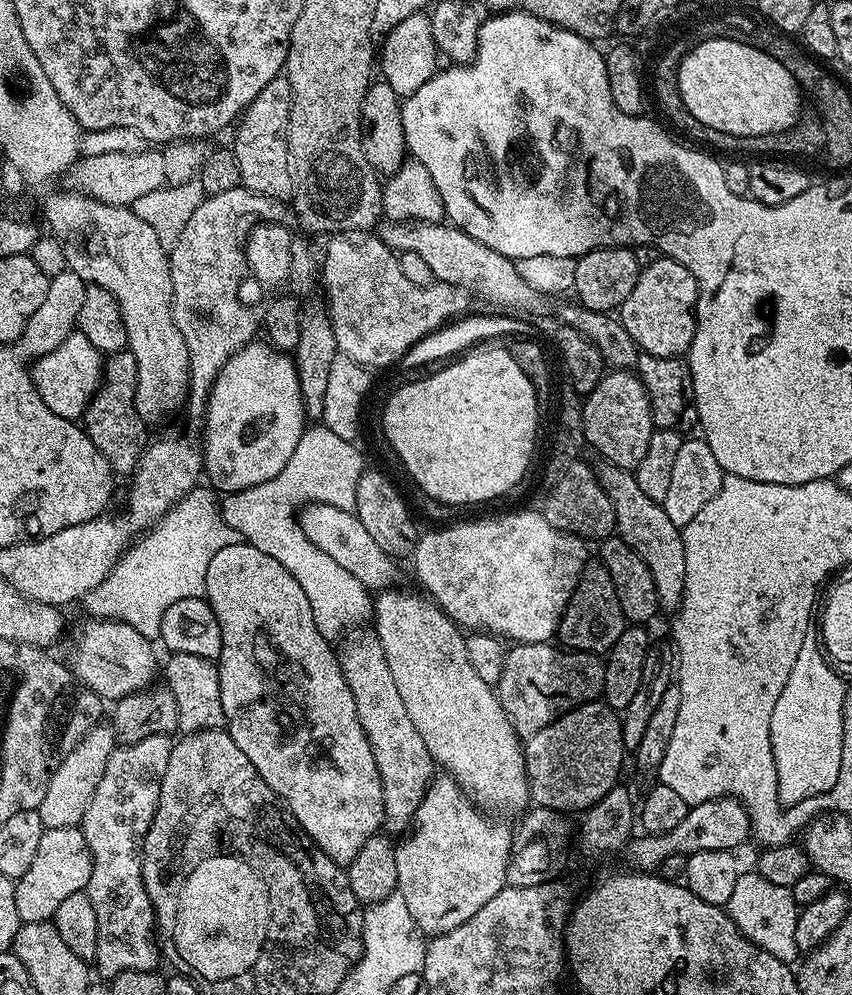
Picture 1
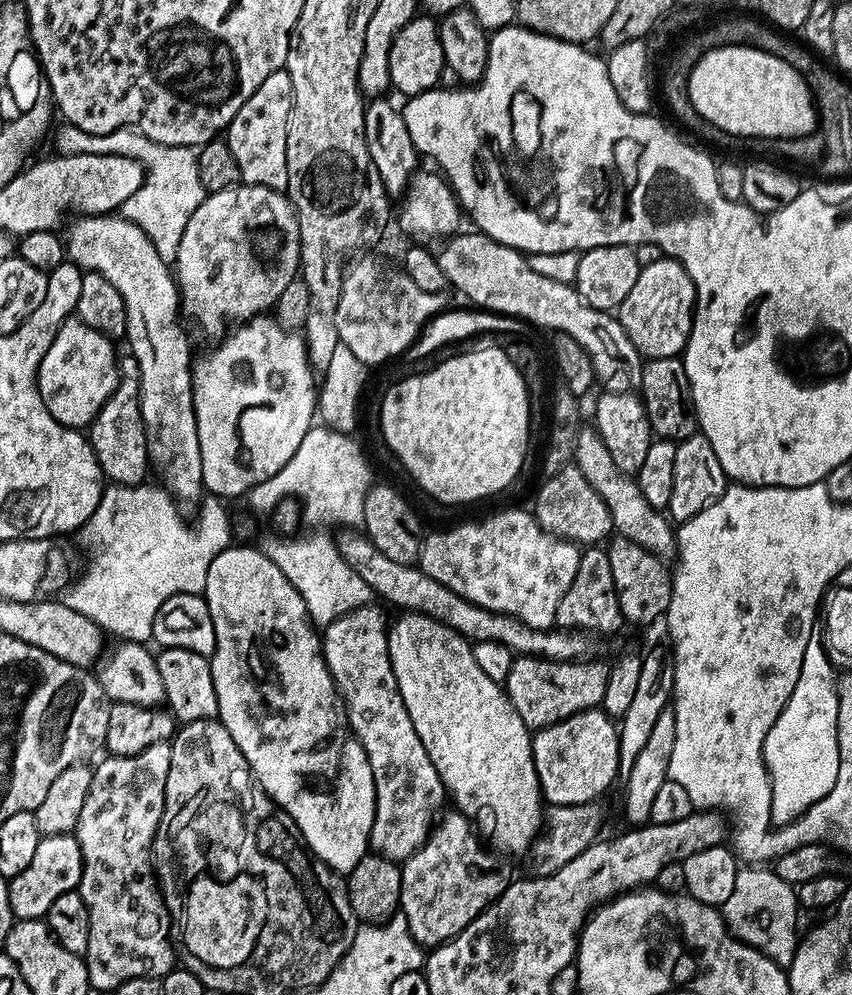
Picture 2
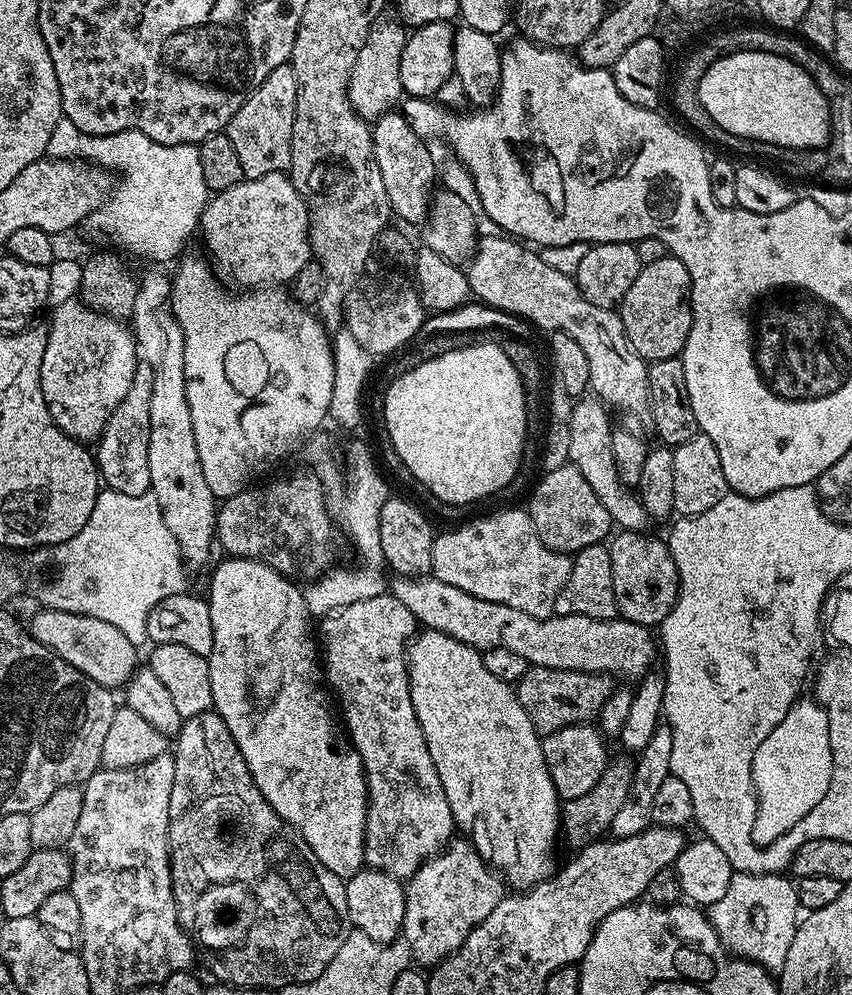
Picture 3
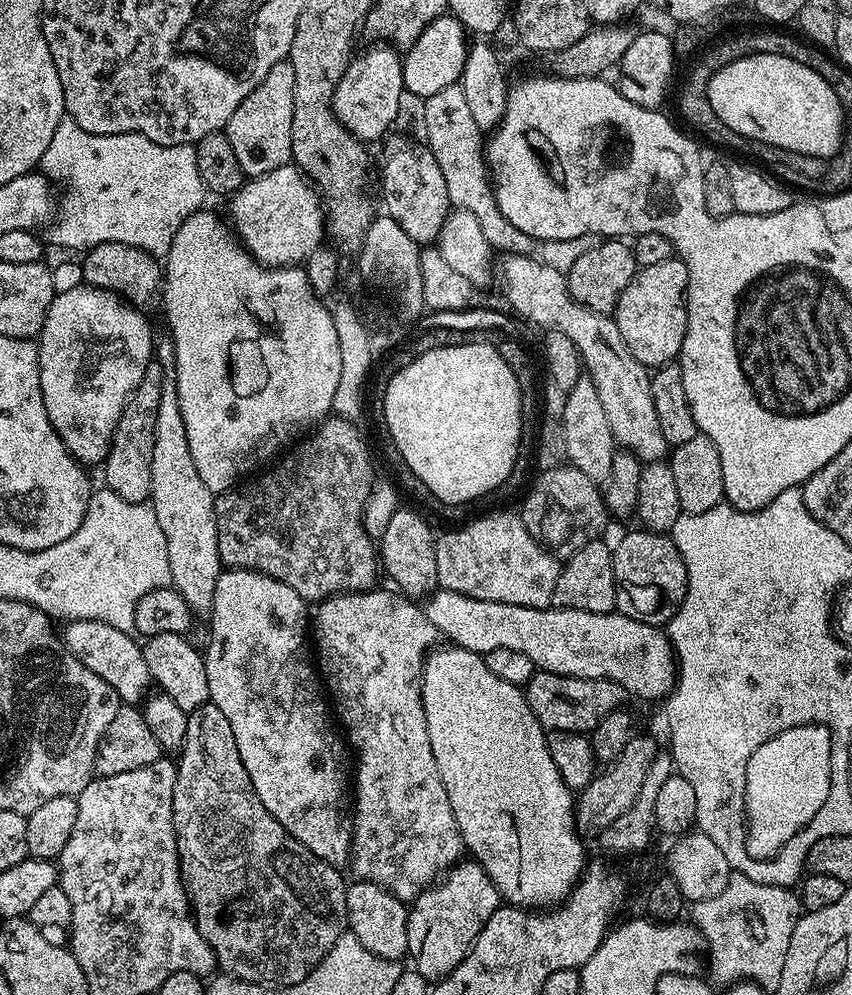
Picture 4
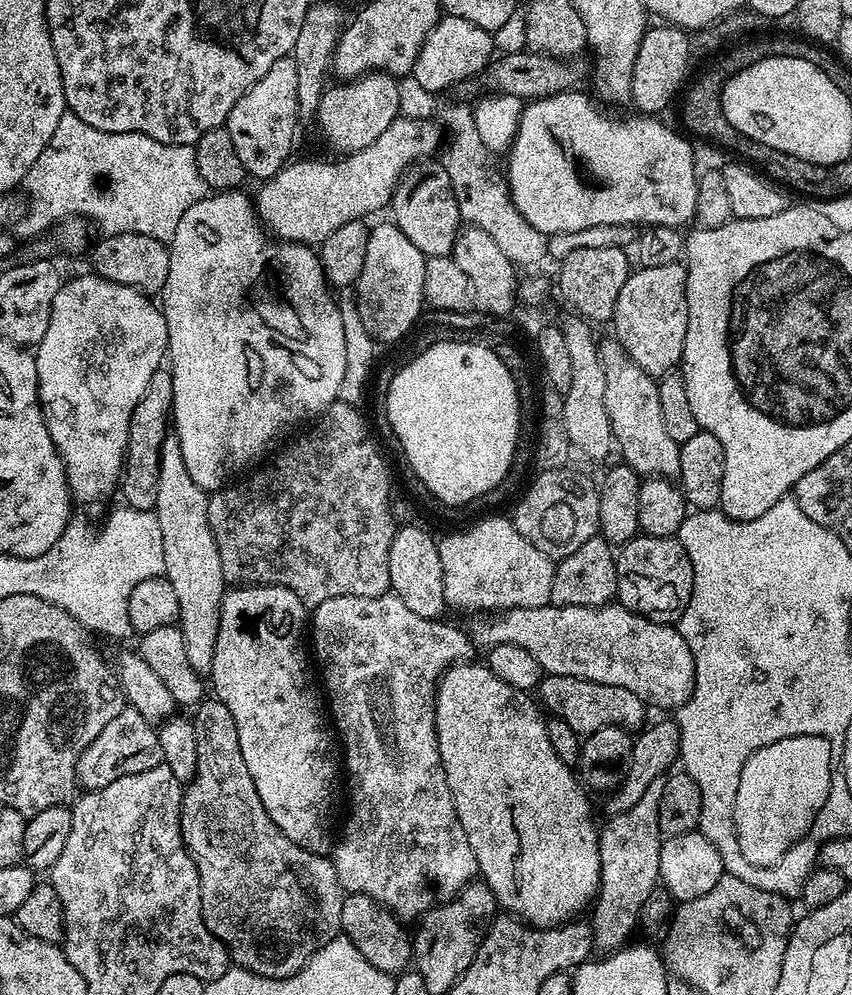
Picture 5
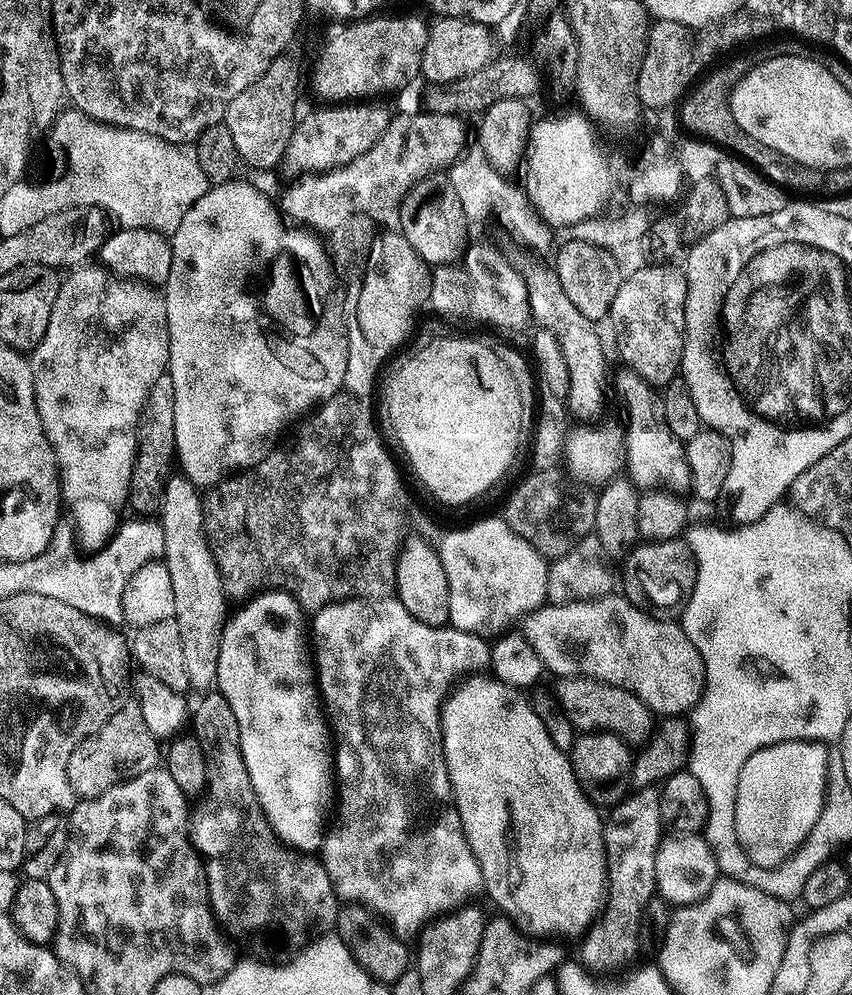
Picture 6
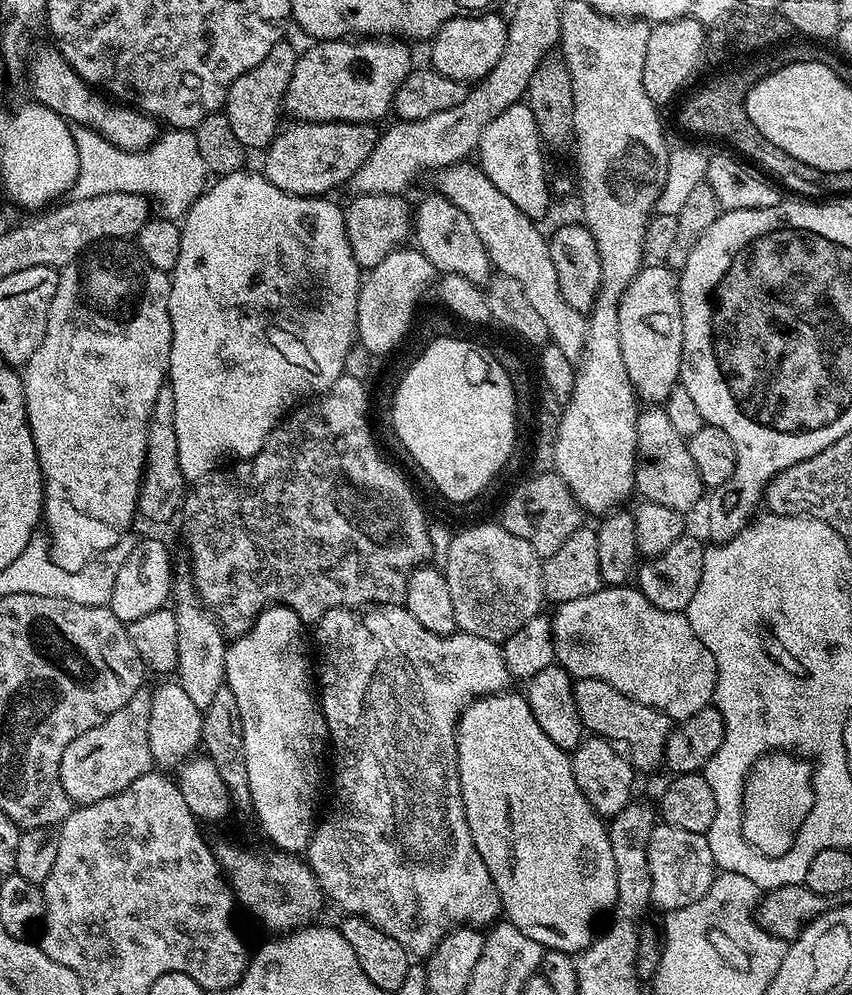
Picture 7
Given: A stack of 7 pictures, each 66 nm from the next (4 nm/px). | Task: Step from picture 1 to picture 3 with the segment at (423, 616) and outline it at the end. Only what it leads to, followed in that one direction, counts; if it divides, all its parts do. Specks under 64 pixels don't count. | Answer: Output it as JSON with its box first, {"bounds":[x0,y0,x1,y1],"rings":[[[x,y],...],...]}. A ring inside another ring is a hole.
{"bounds":[406,628,562,890],"rings":[[[424,628],[423,630],[417,631],[416,635],[412,637],[408,642],[406,649],[406,659],[408,661],[408,685],[410,686],[410,698],[412,699],[412,705],[414,706],[414,714],[418,718],[418,726],[422,726],[422,734],[426,738],[426,746],[430,750],[430,758],[434,758],[434,766],[438,770],[438,778],[442,778],[442,790],[446,790],[446,802],[450,802],[450,810],[452,811],[452,822],[457,829],[460,828],[465,837],[470,841],[471,844],[476,848],[476,853],[484,859],[485,862],[491,864],[493,869],[506,881],[507,887],[512,890],[527,890],[534,887],[538,882],[543,880],[549,880],[552,873],[556,871],[558,867],[558,861],[556,861],[556,840],[558,844],[558,837],[561,835],[560,830],[560,810],[562,807],[562,801],[560,796],[554,790],[554,782],[550,782],[550,770],[546,766],[544,761],[544,755],[542,754],[542,736],[541,733],[536,731],[534,722],[530,722],[530,714],[526,714],[526,710],[522,710],[522,702],[518,702],[516,697],[516,689],[511,684],[502,682],[502,678],[494,678],[494,674],[490,674],[490,670],[486,670],[484,665],[483,655],[477,649],[466,646],[462,642],[458,642],[458,638],[450,638],[450,634],[442,634],[438,630],[430,630]]]}

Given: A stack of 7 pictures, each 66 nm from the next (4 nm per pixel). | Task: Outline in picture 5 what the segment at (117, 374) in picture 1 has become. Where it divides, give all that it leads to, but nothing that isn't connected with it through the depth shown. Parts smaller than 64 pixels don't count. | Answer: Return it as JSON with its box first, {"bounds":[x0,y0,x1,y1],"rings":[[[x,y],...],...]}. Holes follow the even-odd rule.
{"bounds":[118,366,174,512],"rings":[[[161,366],[146,382],[146,394],[134,406],[134,414],[130,418],[128,431],[128,447],[124,454],[124,471],[118,485],[124,491],[123,503],[139,512],[150,512],[156,507],[158,498],[158,474],[160,473],[160,455],[162,442],[170,435],[170,413],[174,398],[174,382],[172,373],[167,367]]]}

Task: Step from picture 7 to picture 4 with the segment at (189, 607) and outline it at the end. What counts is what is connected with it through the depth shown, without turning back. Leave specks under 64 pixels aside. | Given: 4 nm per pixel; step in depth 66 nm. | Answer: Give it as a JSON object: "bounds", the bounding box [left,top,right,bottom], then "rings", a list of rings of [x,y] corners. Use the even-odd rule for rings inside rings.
{"bounds":[150,379,222,613],"rings":[[[165,379],[162,386],[162,399],[158,402],[158,419],[154,422],[154,462],[150,462],[150,482],[152,495],[150,503],[162,526],[166,538],[166,554],[170,558],[171,587],[192,607],[193,613],[211,613],[214,590],[222,571],[218,554],[218,530],[216,529],[216,501],[214,493],[202,482],[202,477],[190,458],[190,442],[186,442],[186,422],[182,422],[182,408],[178,402],[175,379]]]}

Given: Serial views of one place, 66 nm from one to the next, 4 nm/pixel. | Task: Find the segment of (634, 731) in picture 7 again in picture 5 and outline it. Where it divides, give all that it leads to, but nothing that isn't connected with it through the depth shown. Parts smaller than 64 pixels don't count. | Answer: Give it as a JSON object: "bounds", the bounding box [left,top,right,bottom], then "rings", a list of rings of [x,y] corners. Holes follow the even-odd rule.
{"bounds":[538,674,646,737],"rings":[[[548,674],[541,679],[538,700],[545,709],[548,707],[552,714],[564,720],[566,726],[570,726],[570,730],[574,730],[581,737],[589,736],[594,730],[606,726],[640,730],[646,724],[644,701],[638,698],[638,694],[634,694],[622,686],[606,686],[602,682]]]}

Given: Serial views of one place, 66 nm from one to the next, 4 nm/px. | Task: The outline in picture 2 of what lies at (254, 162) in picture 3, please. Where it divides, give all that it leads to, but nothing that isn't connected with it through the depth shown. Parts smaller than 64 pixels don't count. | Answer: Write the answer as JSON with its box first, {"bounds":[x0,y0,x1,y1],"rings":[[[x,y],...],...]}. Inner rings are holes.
{"bounds":[226,67,294,190],"rings":[[[287,67],[279,68],[260,83],[258,90],[242,102],[238,114],[226,129],[226,142],[234,162],[238,162],[240,179],[254,186],[266,186],[277,190],[288,187],[286,174],[286,130],[290,122],[290,110],[294,98],[294,82],[290,82]]]}

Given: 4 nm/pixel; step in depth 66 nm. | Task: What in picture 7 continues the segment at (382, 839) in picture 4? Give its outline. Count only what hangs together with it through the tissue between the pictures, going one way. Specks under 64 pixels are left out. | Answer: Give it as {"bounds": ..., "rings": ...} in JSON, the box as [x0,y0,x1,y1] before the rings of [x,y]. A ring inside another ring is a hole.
{"bounds":[306,606,510,958],"rings":[[[372,606],[363,613],[364,617],[360,617],[351,608],[335,608],[325,614],[321,620],[315,621],[316,640],[314,636],[314,648],[320,651],[320,660],[318,656],[318,699],[320,707],[324,709],[324,722],[328,727],[328,735],[330,737],[330,760],[336,763],[336,773],[332,776],[332,805],[328,808],[328,813],[319,817],[318,823],[312,833],[312,841],[308,843],[306,849],[306,863],[312,868],[312,873],[316,875],[316,880],[320,884],[320,889],[324,891],[325,897],[329,901],[332,900],[341,908],[341,913],[350,916],[361,916],[374,926],[378,926],[378,930],[382,930],[386,934],[390,934],[390,938],[394,938],[394,942],[398,942],[406,949],[409,954],[416,958],[427,958],[428,955],[438,946],[438,942],[442,942],[442,938],[448,932],[453,932],[455,928],[463,928],[465,926],[488,926],[493,922],[499,921],[502,916],[500,906],[500,895],[494,886],[494,882],[488,873],[486,862],[478,854],[478,850],[474,846],[474,838],[470,838],[470,826],[466,822],[466,814],[464,813],[464,803],[462,802],[462,790],[460,789],[460,775],[458,774],[458,754],[456,753],[456,733],[460,722],[460,713],[472,703],[473,700],[479,700],[481,696],[491,696],[493,694],[501,694],[509,691],[510,677],[508,667],[506,666],[506,658],[504,657],[504,649],[501,645],[490,642],[486,638],[478,638],[478,634],[466,634],[462,631],[456,631],[452,636],[439,636],[438,634],[430,634],[430,630],[426,630],[426,626],[422,626],[422,622],[418,622],[418,618],[414,618],[414,614],[410,614],[408,609],[403,606]]]}

